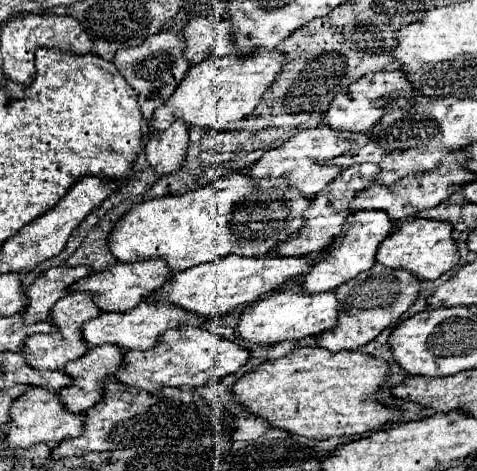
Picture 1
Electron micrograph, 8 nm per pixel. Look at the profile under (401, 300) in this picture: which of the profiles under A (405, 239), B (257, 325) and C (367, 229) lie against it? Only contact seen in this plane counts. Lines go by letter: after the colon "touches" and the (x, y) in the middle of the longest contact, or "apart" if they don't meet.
A: touches (399, 268)
B: touches (336, 316)
C: touches (355, 275)

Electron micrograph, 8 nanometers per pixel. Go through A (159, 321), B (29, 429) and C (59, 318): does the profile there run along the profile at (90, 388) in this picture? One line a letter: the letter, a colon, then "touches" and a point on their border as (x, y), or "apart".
A: touches (107, 343)
B: touches (65, 405)
C: touches (75, 359)

